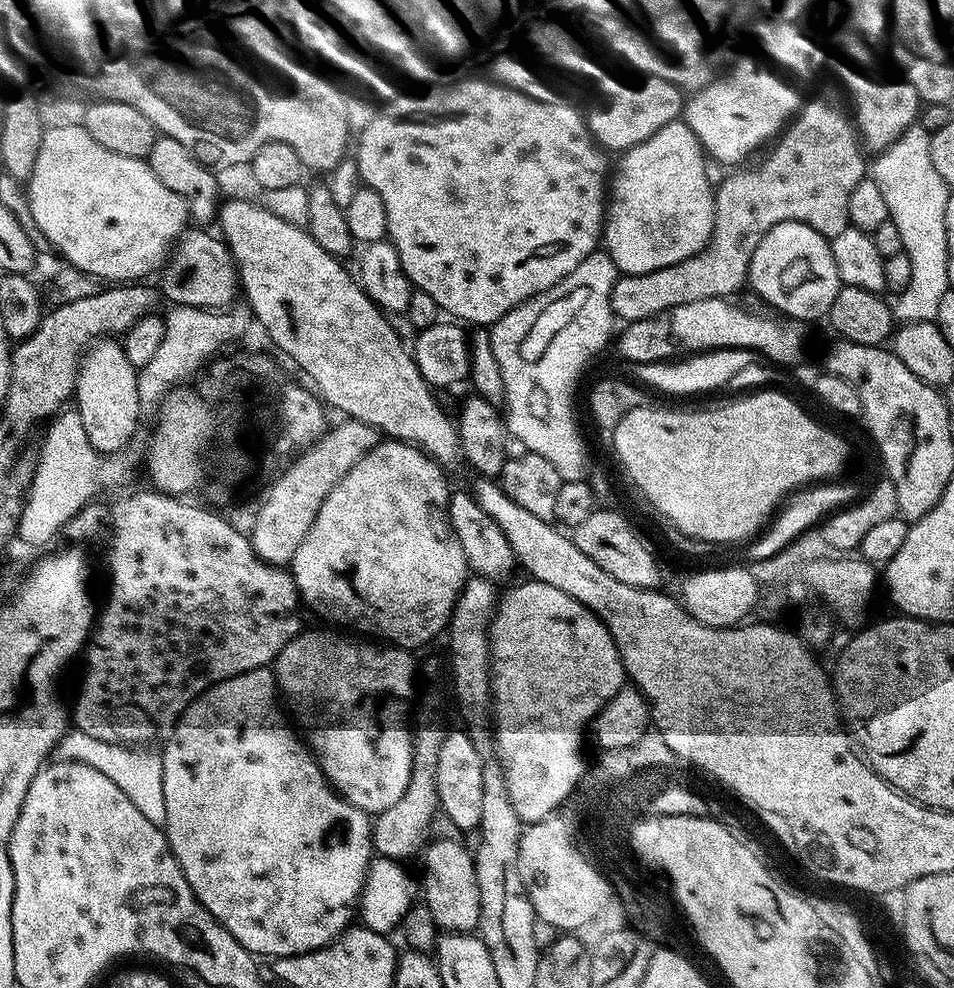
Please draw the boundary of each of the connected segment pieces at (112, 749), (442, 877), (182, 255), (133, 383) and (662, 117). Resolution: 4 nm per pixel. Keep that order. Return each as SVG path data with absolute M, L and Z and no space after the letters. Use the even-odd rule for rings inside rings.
M73 727L65 732L64 737L56 743L54 749L56 760L66 762L78 762L86 766L94 766L101 774L106 774L134 806L150 822L163 826L166 822L166 794L162 786L162 755L156 750L137 750L127 744L115 744L114 742L102 742L102 738L93 738L78 727Z
M434 840L422 852L425 868L423 903L445 933L475 933L480 926L480 895L473 853L469 849L467 852L456 840Z
M189 227L174 245L165 265L158 273L159 291L169 305L198 306L224 310L237 299L238 277L232 251L219 235L199 232Z
M104 338L85 351L76 379L74 411L82 418L89 449L100 454L119 454L128 447L142 417L138 369L130 366L123 343Z
M604 74L595 81L596 93L586 112L588 134L601 149L613 154L624 153L681 115L681 89L666 78L640 74L635 77L637 80L623 80L612 75L616 74Z

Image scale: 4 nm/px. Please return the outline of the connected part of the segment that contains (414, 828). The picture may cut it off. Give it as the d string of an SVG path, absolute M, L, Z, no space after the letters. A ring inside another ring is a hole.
M424 724L412 732L412 769L406 791L403 792L402 798L398 798L398 802L394 802L394 806L375 813L372 820L372 847L387 860L408 862L411 856L419 857L429 839L428 827L440 807L438 754L442 750L445 731L445 725Z

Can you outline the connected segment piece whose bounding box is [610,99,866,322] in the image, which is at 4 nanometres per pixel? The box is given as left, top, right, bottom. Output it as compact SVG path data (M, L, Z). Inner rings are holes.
M805 99L801 103L799 112L779 133L778 139L771 145L771 148L772 153L757 168L750 169L748 173L740 172L737 176L725 175L724 179L719 182L714 192L711 236L701 251L676 265L637 276L621 275L617 279L616 285L612 287L610 298L613 317L620 319L621 316L621 321L631 322L657 316L662 310L682 306L686 302L698 302L707 297L720 299L731 297L734 295L732 293L744 286L747 281L752 254L750 242L747 242L747 230L763 232L782 221L797 220L808 223L810 227L826 230L827 235L834 238L849 227L850 194L854 192L854 186L858 186L858 182L866 179L865 153L858 139L856 125L850 119L849 113L845 109L843 112L838 105L831 104L828 100Z

